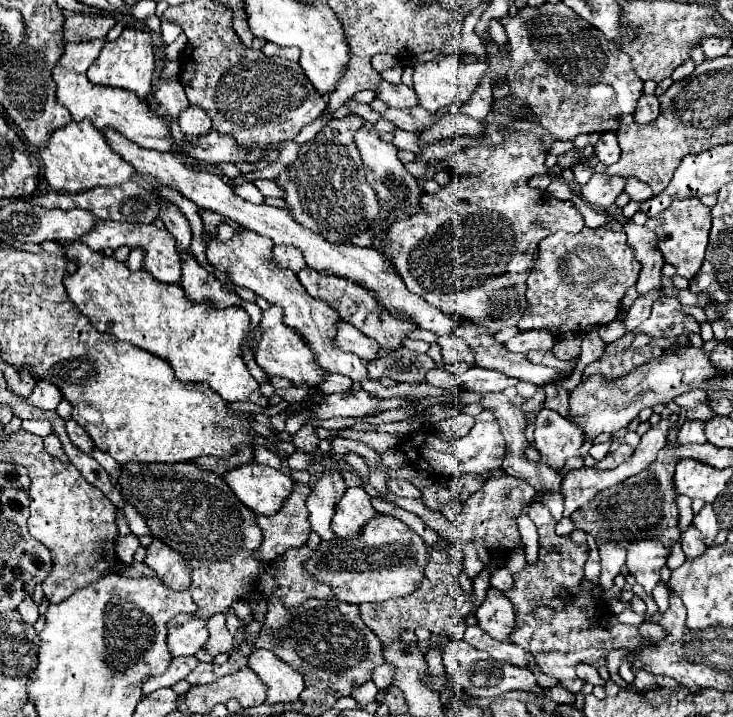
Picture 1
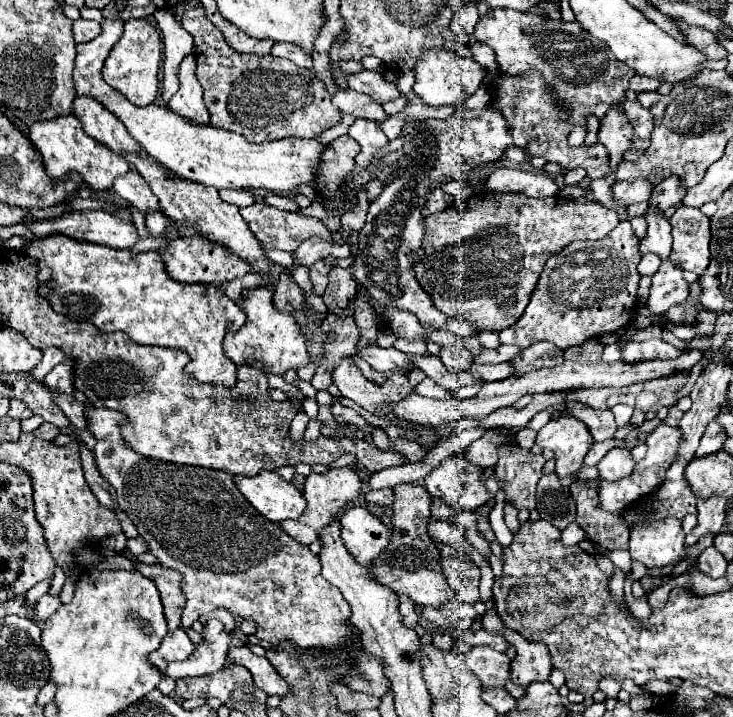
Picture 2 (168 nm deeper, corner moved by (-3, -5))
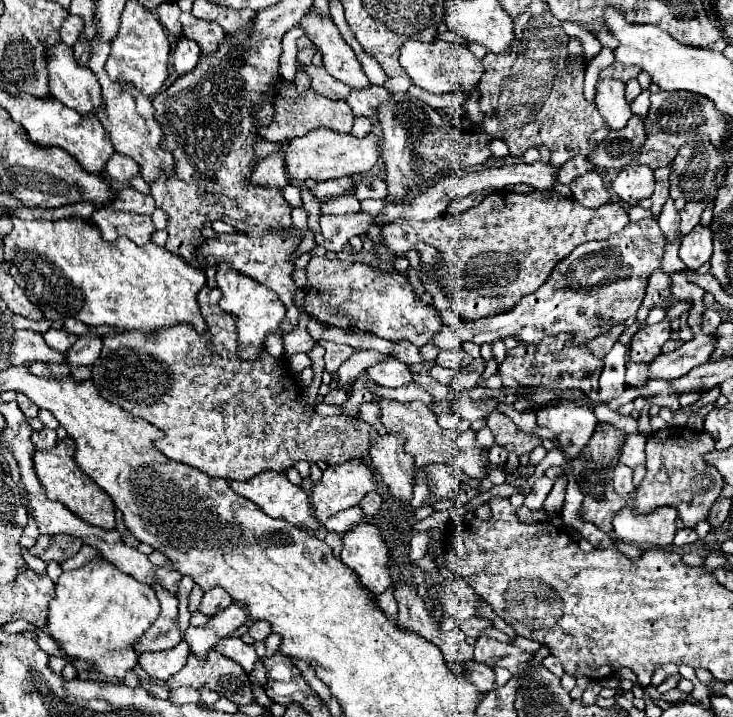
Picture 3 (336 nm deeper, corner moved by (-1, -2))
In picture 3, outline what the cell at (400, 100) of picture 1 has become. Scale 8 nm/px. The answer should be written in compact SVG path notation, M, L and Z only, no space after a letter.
M311 11L301 19L299 25L323 53L323 65L329 75L333 75L335 79L343 81L353 89L367 89L371 85L353 49L343 41L339 29L331 19L327 17L323 19L315 11Z

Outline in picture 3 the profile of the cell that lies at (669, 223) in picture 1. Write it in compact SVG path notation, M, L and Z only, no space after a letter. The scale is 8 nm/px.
M695 225L691 233L687 233L681 241L679 257L687 265L687 269L697 269L709 261L713 253L713 235L705 225Z

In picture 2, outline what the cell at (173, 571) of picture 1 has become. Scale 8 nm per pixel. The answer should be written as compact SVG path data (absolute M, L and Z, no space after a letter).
M139 564L137 568L145 578L153 580L161 597L163 614L167 620L169 632L181 626L181 612L183 612L183 592L179 590L179 574L169 572L169 568L163 566L147 566Z

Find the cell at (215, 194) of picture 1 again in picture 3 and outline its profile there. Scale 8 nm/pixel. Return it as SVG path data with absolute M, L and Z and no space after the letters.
M63 43L49 51L49 87L51 95L65 107L79 113L103 109L101 85L91 69L79 67L73 59L73 47Z

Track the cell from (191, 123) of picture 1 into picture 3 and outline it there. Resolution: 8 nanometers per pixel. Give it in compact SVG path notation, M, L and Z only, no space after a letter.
M183 37L173 51L173 69L175 69L175 73L181 77L181 75L193 71L193 67L199 61L199 55L201 55L199 45L195 41L189 41L189 39Z

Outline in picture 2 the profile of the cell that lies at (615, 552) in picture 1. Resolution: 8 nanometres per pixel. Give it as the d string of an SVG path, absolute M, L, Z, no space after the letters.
M599 478L577 480L571 484L573 502L577 506L577 524L587 532L587 538L603 548L627 548L629 528L623 518L599 508Z

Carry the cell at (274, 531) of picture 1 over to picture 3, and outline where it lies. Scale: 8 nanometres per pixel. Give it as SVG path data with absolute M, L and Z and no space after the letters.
M361 459L347 461L343 465L329 465L323 471L321 481L315 483L311 491L317 523L323 525L331 515L357 505L375 489L373 473Z

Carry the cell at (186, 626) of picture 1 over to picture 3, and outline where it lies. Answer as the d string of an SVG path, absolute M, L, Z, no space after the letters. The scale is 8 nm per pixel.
M181 641L173 649L161 651L161 653L141 653L139 665L141 669L157 681L167 681L171 675L175 675L189 659L189 643Z

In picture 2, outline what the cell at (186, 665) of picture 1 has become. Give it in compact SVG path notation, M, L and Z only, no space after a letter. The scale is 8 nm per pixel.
M211 618L203 630L203 642L195 644L193 656L183 662L171 662L165 674L171 676L173 680L213 674L223 668L229 642L231 642L231 634L217 618Z

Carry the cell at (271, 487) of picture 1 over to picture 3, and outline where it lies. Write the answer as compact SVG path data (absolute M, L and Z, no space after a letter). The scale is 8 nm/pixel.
M263 471L255 477L251 477L249 481L231 481L231 489L235 493L239 493L241 497L257 503L257 507L267 513L269 517L275 517L275 519L285 519L293 525L307 525L309 529L317 531L319 525L317 521L313 519L313 513L311 513L311 507L309 507L309 497L305 495L305 491L297 485L293 485L285 473L277 473L277 471Z

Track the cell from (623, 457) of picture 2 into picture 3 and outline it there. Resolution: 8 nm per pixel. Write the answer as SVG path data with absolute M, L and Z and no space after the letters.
M617 463L613 469L613 487L619 495L629 495L633 489L633 471L623 463Z

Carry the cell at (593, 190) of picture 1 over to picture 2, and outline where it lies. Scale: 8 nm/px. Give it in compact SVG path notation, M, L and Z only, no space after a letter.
M643 178L621 180L621 182L615 182L615 186L613 186L615 200L625 202L625 204L649 200L651 194L653 194L653 186L651 186L649 180L643 180Z

